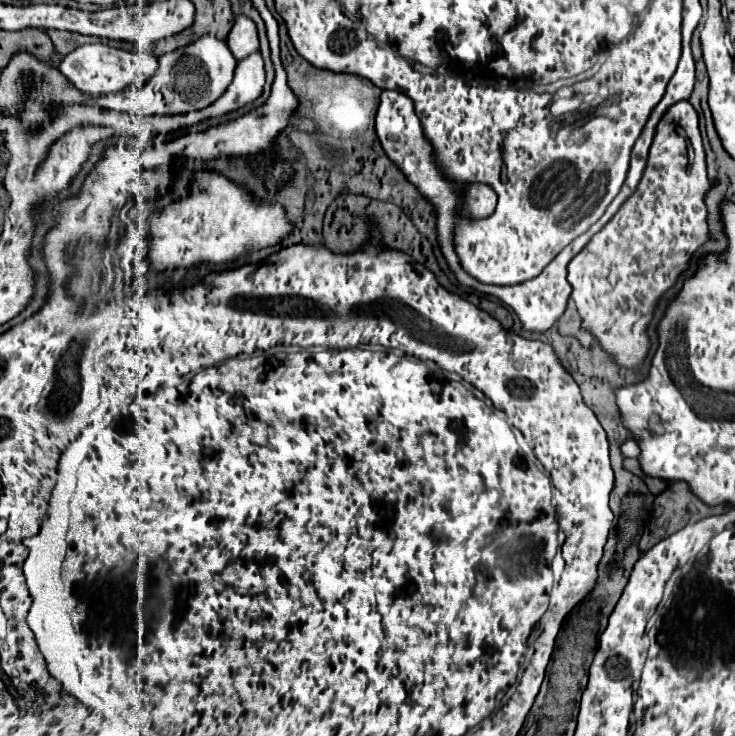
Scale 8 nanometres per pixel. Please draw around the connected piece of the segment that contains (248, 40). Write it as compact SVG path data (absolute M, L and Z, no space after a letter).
M236 16L226 42L228 42L228 48L232 50L234 58L238 58L238 60L256 52L258 50L256 24L248 16Z

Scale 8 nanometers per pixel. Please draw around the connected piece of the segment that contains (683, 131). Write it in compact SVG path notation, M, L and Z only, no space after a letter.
M682 100L670 106L656 126L648 166L634 196L630 196L600 234L570 260L568 282L572 286L572 300L582 318L582 328L594 336L596 344L614 364L630 370L638 370L644 364L652 346L646 328L658 300L678 282L680 274L690 268L692 254L710 240L708 210L704 204L708 190L710 182L706 176L706 154L698 130L698 113L689 101Z

